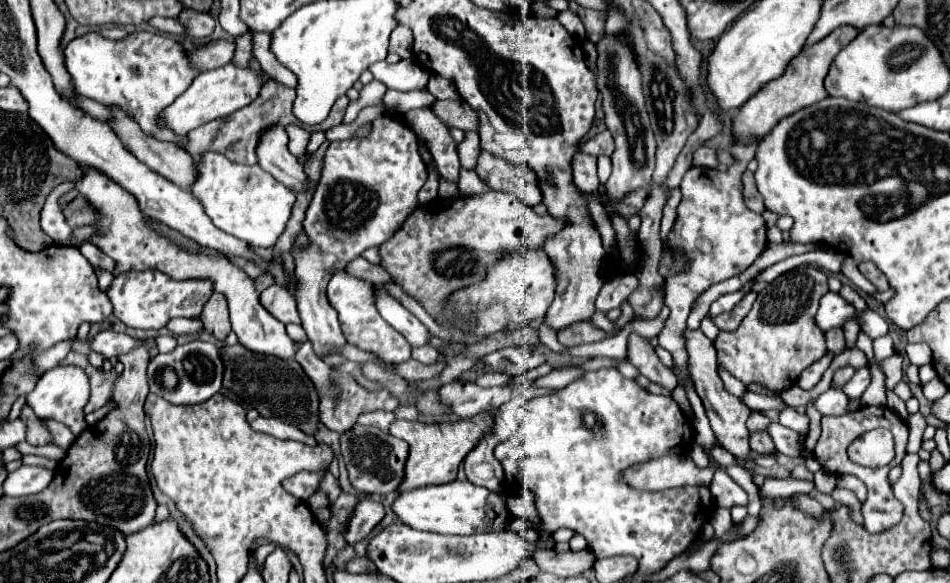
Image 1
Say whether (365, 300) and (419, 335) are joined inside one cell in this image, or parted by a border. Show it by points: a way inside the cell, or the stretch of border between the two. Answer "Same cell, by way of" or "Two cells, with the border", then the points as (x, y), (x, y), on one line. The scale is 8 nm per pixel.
Two cells, with the border (376, 287), (376, 305), (381, 316), (397, 332), (400, 332), (412, 347)

